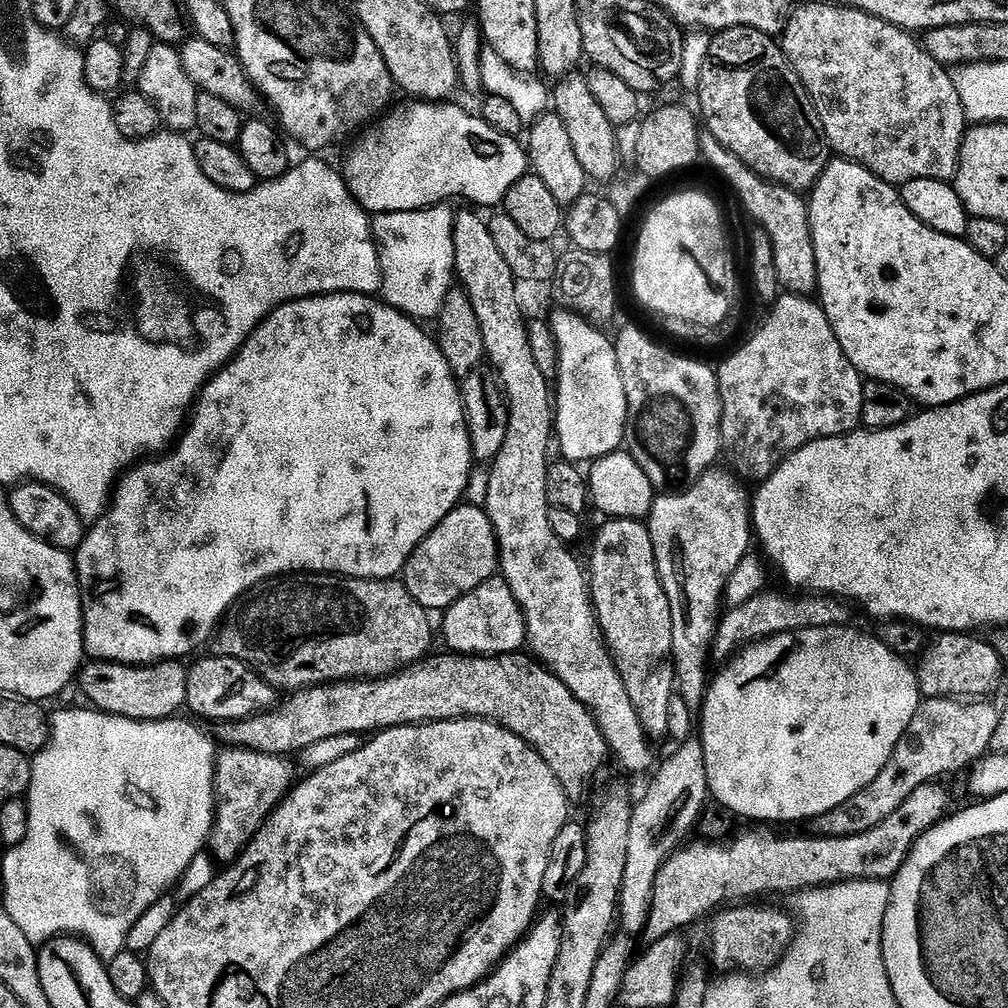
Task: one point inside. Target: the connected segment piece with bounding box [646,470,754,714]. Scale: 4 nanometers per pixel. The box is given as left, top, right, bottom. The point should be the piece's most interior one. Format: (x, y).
(700, 534)

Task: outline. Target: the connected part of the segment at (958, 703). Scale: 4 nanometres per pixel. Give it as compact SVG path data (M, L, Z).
M933 696L925 699L914 714L910 726L902 734L894 754L882 766L882 774L870 782L858 794L851 796L842 806L817 816L814 832L817 836L842 838L857 836L871 828L877 828L898 806L902 806L918 790L918 786L939 781L939 776L969 769L989 751L994 730L998 730L1000 708L992 702L969 702L964 698Z

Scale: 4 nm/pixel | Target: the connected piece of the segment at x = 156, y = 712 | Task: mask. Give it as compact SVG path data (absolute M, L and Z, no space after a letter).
M92 660L78 673L78 684L89 705L97 712L121 716L127 720L170 720L188 703L186 682L188 668L180 660L162 660L158 664L115 664Z

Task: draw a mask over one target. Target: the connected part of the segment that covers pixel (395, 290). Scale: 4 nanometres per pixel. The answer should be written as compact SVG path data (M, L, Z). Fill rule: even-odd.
M447 203L435 204L432 207L414 209L412 212L386 212L375 213L371 217L370 223L372 225L372 238L376 242L376 247L380 250L380 291L379 295L382 297L384 303L396 308L402 314L411 316L417 322L425 322L424 320L435 321L439 317L442 310L442 302L446 302L446 294L454 286L454 281L457 279L456 275L456 255L454 254L454 226L456 225L456 216L451 212Z

